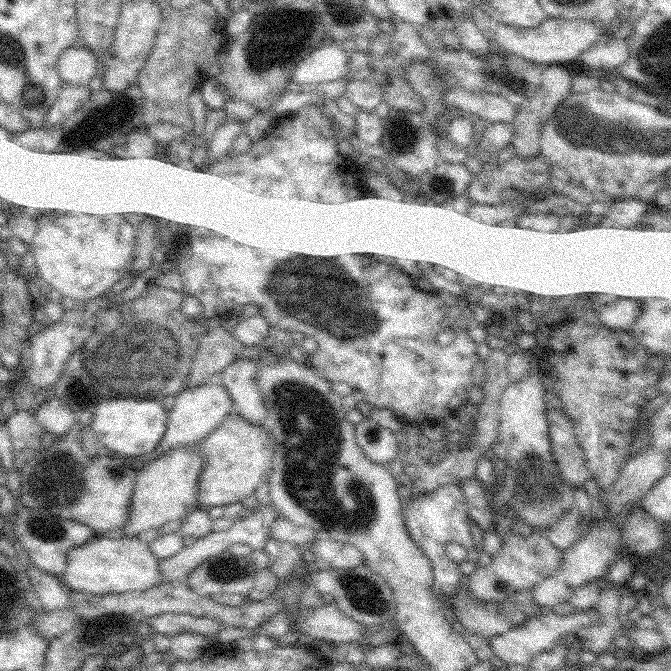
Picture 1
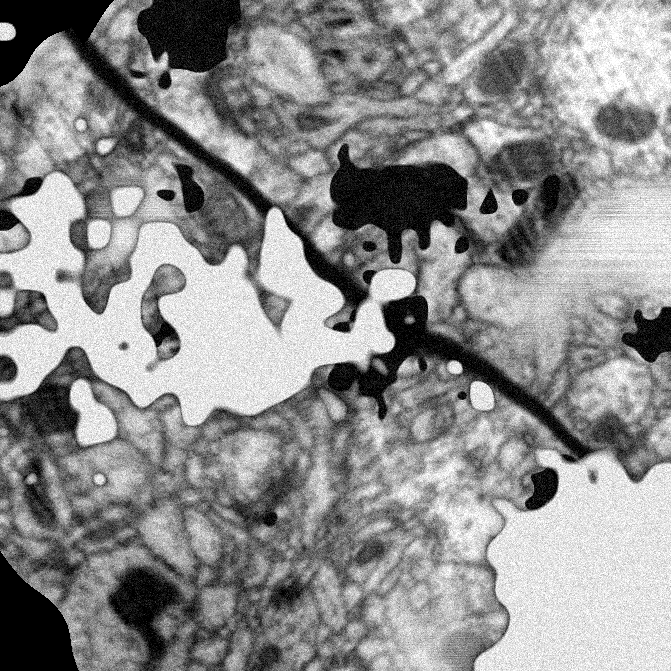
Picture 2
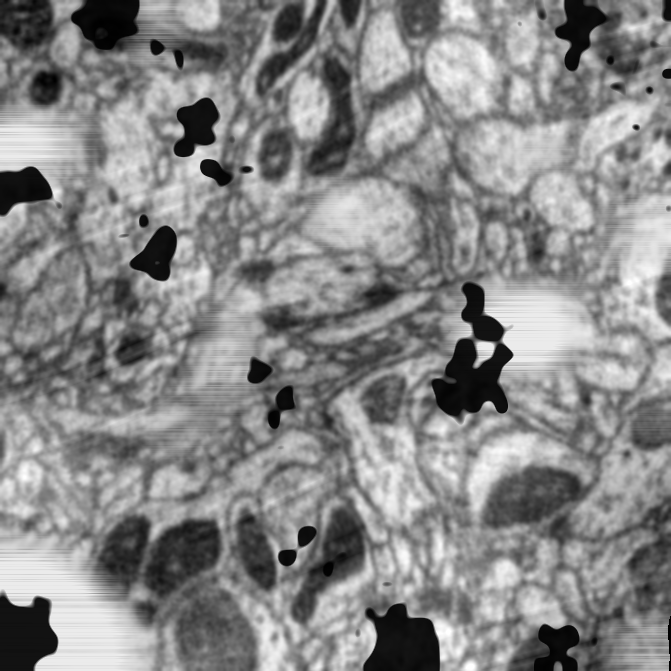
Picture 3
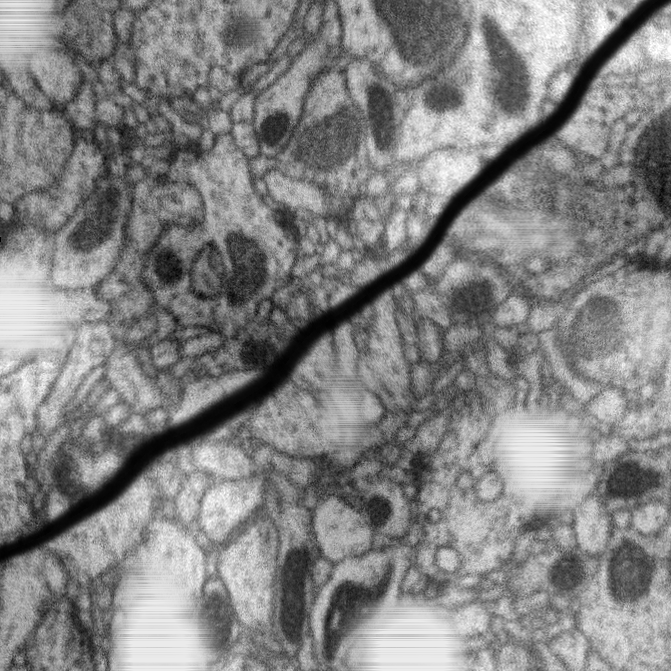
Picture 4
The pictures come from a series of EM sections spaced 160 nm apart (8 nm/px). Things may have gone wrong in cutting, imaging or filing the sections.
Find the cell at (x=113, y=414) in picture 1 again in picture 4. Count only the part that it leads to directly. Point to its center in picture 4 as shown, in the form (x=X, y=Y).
(x=339, y=530)

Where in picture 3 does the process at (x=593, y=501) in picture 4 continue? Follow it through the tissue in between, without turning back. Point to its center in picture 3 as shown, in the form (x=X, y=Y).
(x=65, y=48)

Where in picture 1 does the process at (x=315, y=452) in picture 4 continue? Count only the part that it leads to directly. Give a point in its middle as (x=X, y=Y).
(x=237, y=459)

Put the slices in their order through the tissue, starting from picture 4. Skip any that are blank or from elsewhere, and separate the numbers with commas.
4, 3, 2, 1

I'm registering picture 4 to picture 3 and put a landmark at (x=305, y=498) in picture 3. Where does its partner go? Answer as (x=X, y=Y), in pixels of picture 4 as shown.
(x=315, y=149)

